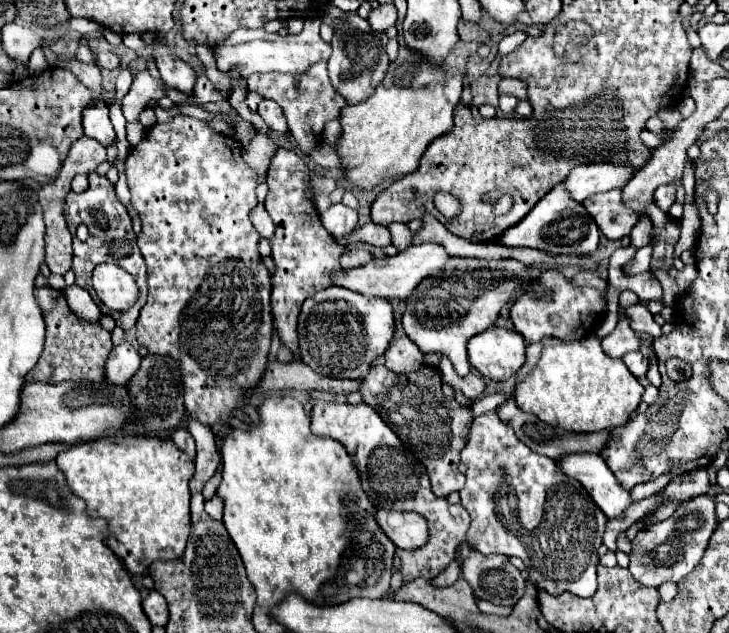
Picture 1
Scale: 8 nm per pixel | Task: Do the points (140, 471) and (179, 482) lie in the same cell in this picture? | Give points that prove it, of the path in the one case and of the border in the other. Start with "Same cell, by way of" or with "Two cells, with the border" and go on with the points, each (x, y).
Same cell, by way of (160, 486), (174, 483)

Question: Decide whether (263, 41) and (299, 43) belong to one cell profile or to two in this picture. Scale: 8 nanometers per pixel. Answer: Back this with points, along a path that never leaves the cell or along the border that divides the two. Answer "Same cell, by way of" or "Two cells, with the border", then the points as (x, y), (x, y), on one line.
Same cell, by way of (263, 44)

